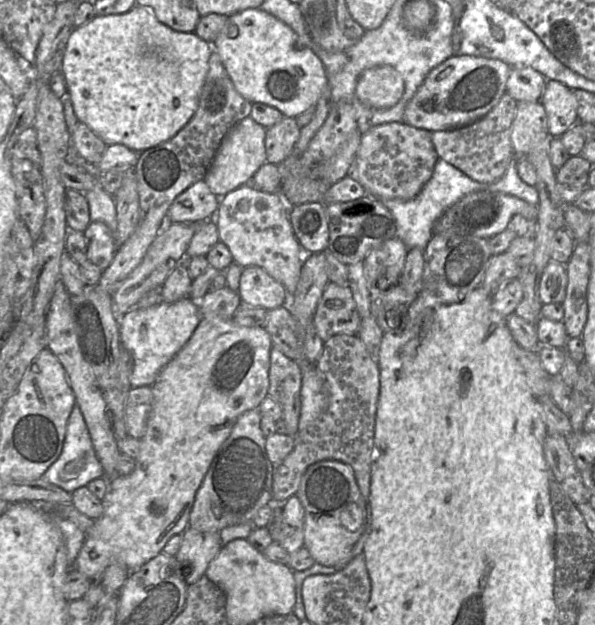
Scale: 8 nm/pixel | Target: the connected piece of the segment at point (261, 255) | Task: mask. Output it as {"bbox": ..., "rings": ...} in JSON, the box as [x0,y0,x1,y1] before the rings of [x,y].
{"bbox":[214,185,306,305],"rings":[[[243,185],[221,197],[214,221],[219,241],[227,245],[233,261],[241,267],[262,267],[287,291],[288,305],[300,279],[306,253],[293,232],[289,220],[290,207],[282,195],[262,192],[252,185]]]}

